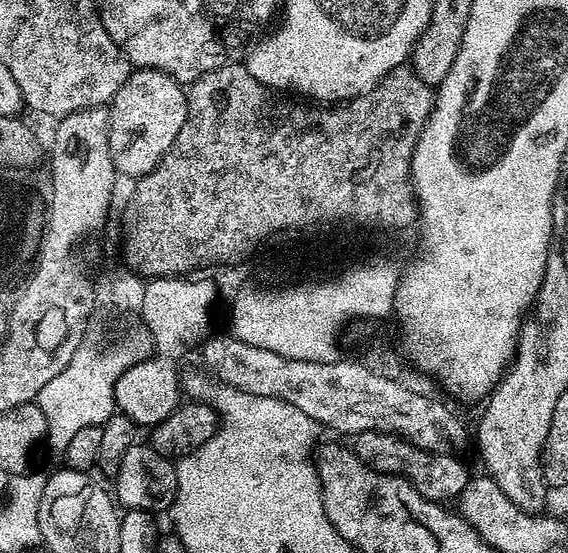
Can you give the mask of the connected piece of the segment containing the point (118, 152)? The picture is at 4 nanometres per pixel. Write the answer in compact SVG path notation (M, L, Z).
M138 68L131 71L124 86L120 86L120 90L108 105L108 142L111 160L118 174L131 178L147 176L162 161L163 154L174 145L174 139L180 134L186 121L186 94L187 89L166 72L159 72L156 68Z

